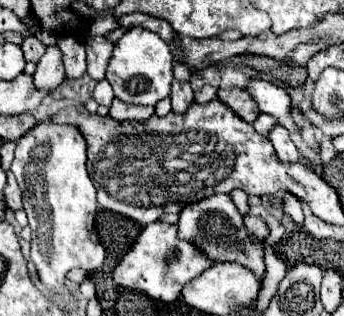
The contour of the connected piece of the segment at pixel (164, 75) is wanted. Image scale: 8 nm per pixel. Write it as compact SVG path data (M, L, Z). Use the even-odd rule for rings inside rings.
M136 26L128 30L112 50L112 58L106 68L106 80L114 88L114 96L128 104L142 104L142 106L156 106L158 100L170 96L172 84L172 52L168 44L154 32Z

